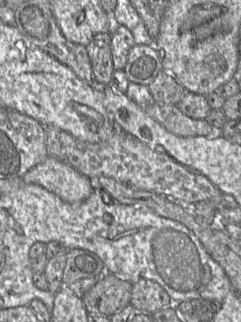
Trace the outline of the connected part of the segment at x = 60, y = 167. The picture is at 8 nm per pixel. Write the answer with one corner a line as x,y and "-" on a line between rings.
48,156
22,176
27,184
37,184
53,192
67,203
86,200
94,188
91,180
71,165

